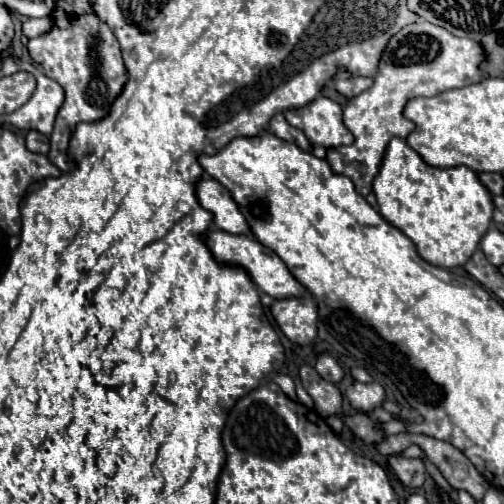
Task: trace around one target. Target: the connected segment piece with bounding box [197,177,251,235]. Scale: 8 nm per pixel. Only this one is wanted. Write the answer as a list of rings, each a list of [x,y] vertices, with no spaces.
[[[211,177],[201,179],[201,183],[197,185],[197,197],[199,197],[199,203],[215,215],[213,221],[219,229],[227,233],[235,233],[235,235],[251,233],[251,227],[247,219],[241,215],[235,199],[219,181]]]

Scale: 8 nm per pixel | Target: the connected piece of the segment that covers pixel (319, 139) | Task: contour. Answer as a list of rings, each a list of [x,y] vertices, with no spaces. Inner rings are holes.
[[[323,95],[301,109],[285,111],[285,119],[301,129],[313,145],[331,149],[353,143],[353,133],[343,125],[341,107]]]

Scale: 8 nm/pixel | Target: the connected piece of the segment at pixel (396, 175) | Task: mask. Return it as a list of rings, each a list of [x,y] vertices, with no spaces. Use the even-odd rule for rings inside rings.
[[[393,137],[385,151],[373,191],[383,219],[405,233],[425,261],[443,269],[465,265],[487,233],[495,209],[493,197],[473,169],[431,167],[399,137]]]

